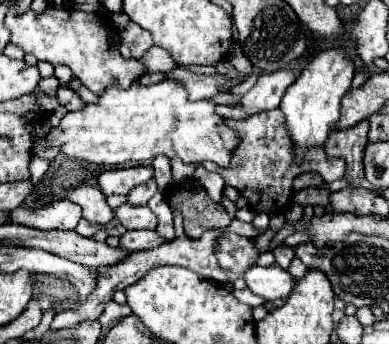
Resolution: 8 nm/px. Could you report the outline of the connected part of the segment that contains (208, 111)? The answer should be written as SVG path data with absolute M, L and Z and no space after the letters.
M166 79L150 87L136 87L120 89L110 87L102 93L98 105L86 105L86 109L68 113L60 129L50 131L48 139L50 145L62 147L62 153L66 153L70 159L84 159L98 165L136 165L136 163L148 163L156 155L166 155L168 159L182 159L184 163L202 163L202 161L214 161L220 167L230 167L230 159L234 149L242 143L236 129L230 129L220 115L216 115L216 103L210 99L202 101L190 101L188 91L182 83Z

